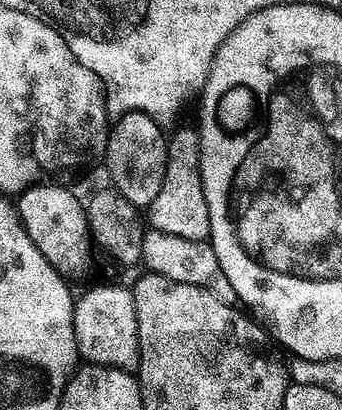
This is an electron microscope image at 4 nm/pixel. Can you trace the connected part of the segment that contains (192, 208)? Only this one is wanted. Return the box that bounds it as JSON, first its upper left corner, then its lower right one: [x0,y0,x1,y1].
[147,126,211,241]

